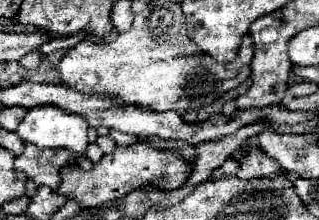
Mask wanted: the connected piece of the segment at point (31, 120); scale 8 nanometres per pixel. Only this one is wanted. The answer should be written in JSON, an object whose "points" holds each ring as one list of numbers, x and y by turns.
{"points":[[47,105,29,109,17,133,23,141,33,143,39,149,67,149,71,151,71,163,77,163,81,157,87,157,87,129,83,117]]}

